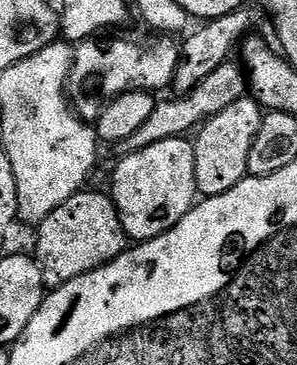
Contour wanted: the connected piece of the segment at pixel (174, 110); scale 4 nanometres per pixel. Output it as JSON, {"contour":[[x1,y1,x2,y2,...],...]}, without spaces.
{"contour":[[227,63,216,67,216,71,212,71,212,75,208,75,208,79,204,79,204,83,200,83,191,93,171,96,171,101,159,100,155,104,152,115,148,115,148,120,133,135,128,135,128,139,117,142,116,149,119,149,119,154,144,151,144,147,152,147,152,143,160,143,164,139,186,137,189,129,197,130,211,117,220,115,224,107,232,107,232,103,247,96,247,74,241,64,234,64]]}

